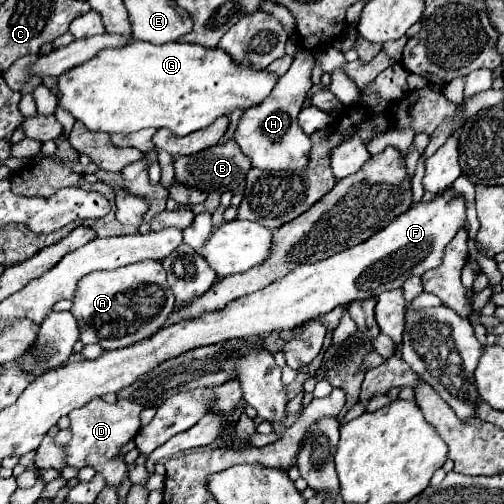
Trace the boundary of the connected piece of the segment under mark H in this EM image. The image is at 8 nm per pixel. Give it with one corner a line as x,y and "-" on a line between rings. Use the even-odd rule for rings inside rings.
300,49
290,69
276,81
276,87
272,89
272,93
262,103
242,113
236,133
234,133
234,141
252,159
254,167
260,167
266,171
296,171
308,165
312,143
308,135
300,131
296,117
302,109
302,103
308,91
312,89
312,79
310,79
312,65
314,65
312,57
314,57
312,53
308,53
306,49

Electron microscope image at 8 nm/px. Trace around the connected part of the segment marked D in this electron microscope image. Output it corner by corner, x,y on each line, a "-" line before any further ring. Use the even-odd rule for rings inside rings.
101,398
92,399
84,407
78,407
68,413
70,417
70,431
72,439
64,447
66,459
64,463
68,467
94,467
96,473
100,473
106,479
106,485
120,487
122,481
128,477
128,465
124,459
114,459
114,455
120,453
120,447
128,443
141,428
140,414
143,407
133,401
119,399
114,404
109,404

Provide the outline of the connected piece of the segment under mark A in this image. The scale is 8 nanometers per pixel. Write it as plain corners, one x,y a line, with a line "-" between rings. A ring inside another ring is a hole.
138,261
82,277
72,303
70,313
78,321
80,341
84,345
98,343
102,349
120,349
156,333
174,309
174,295
160,261

